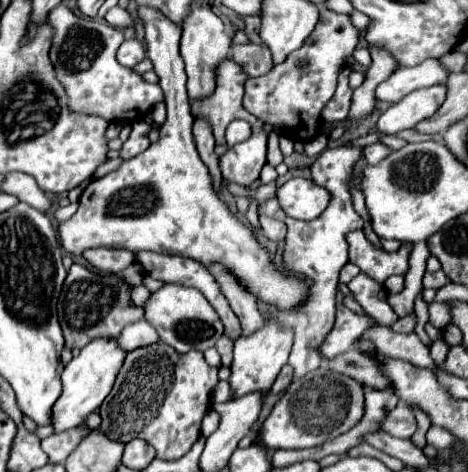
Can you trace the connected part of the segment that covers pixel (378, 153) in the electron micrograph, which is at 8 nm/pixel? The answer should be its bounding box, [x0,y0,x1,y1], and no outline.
[366,143,392,163]

